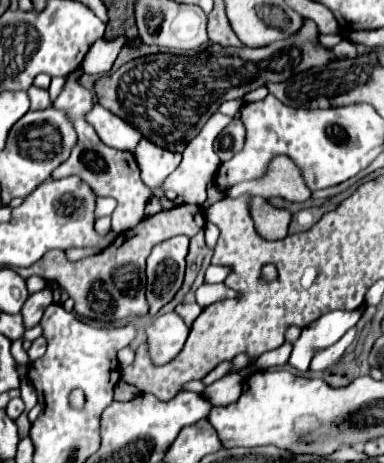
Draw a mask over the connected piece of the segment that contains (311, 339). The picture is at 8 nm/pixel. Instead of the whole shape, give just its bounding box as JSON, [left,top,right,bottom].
[290,310,360,372]

